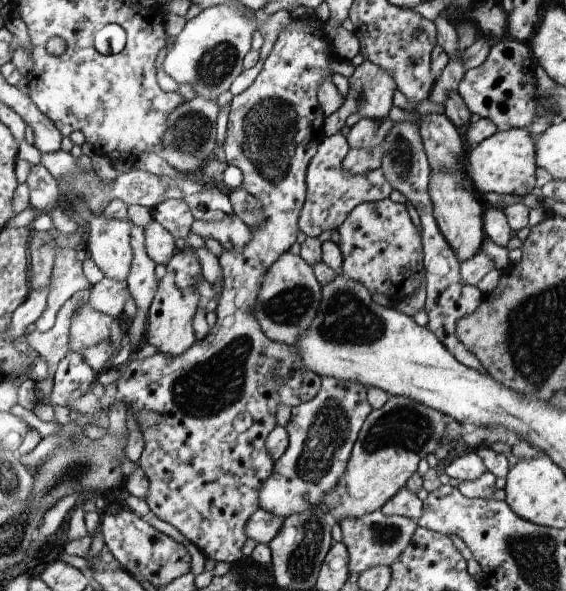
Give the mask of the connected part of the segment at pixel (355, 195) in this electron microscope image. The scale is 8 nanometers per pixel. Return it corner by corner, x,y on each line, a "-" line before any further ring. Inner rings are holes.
343,134
326,136
316,152
315,158
308,166
308,202
301,216
301,231
308,237
318,237
321,232
334,231
347,220
353,208
365,202
377,202
386,199
391,194
393,186
385,180
383,170
371,170
365,174
353,174
343,168
343,160
350,150
349,143

